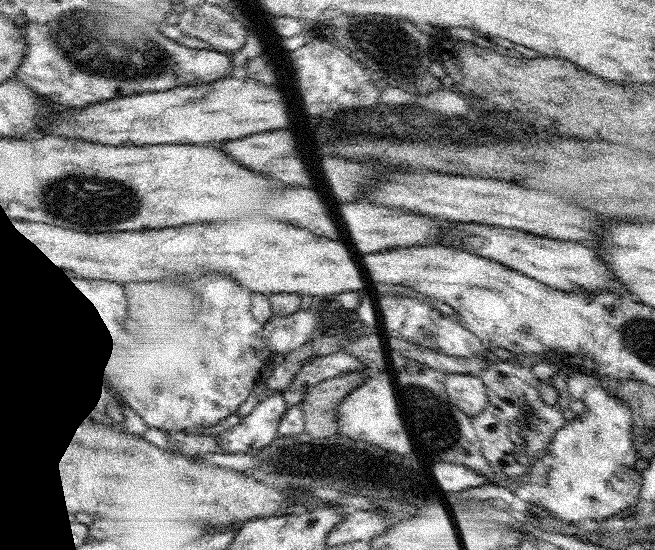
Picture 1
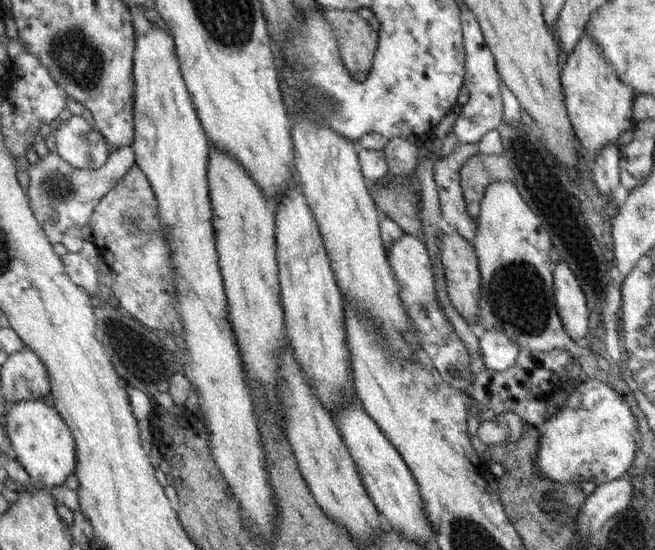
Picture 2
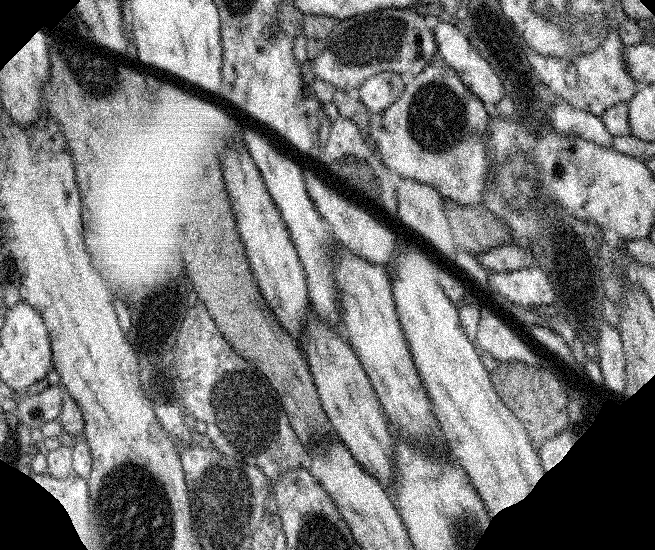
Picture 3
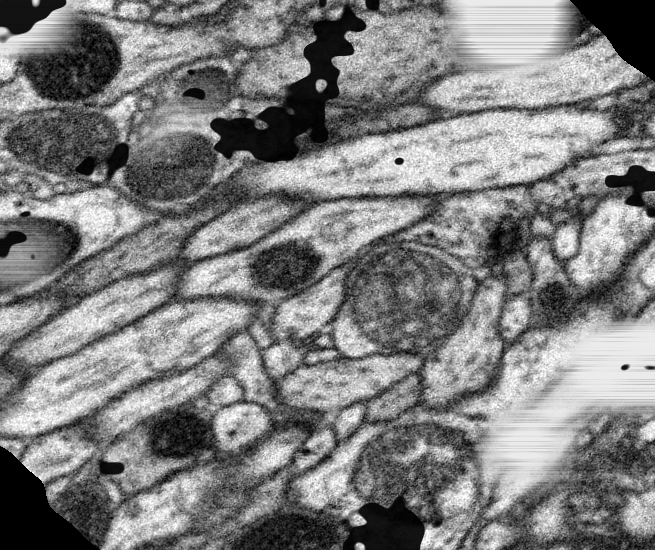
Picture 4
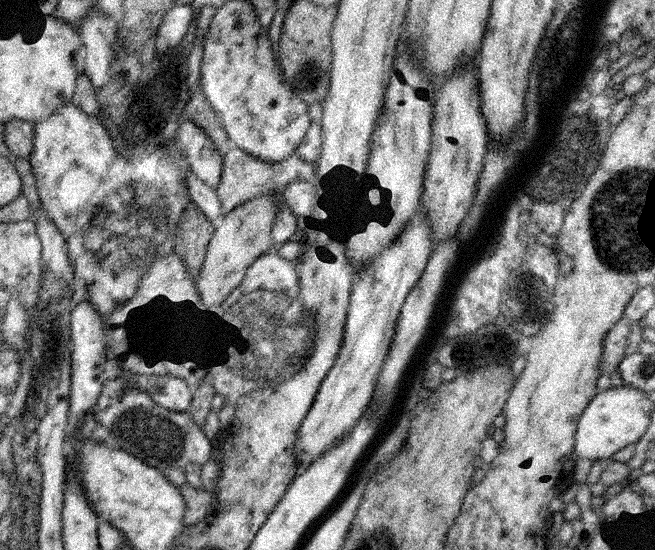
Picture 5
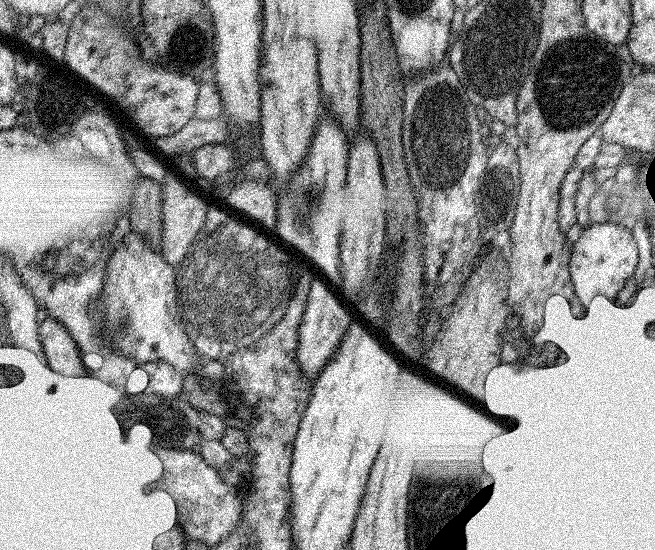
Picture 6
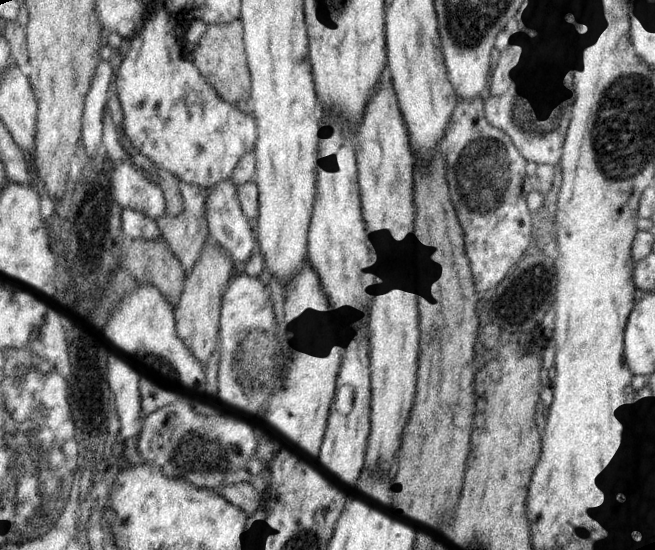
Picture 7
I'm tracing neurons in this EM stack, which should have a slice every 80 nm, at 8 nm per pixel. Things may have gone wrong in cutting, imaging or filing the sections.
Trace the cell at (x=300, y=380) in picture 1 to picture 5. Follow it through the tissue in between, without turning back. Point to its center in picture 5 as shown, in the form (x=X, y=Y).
(x=245, y=178)

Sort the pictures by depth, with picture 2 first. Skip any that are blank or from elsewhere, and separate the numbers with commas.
2, 1, 7, 3, 5, 6, 4

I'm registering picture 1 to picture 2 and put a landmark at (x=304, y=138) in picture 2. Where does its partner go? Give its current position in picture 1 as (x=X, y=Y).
(x=248, y=237)

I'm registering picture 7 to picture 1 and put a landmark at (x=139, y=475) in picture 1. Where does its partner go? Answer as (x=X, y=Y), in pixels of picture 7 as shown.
(x=68, y=64)

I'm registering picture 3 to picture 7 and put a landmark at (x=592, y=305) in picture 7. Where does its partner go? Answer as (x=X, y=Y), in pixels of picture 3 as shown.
(x=89, y=345)

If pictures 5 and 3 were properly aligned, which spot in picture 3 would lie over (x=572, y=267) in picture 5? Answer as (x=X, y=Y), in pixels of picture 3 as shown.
(x=150, y=440)

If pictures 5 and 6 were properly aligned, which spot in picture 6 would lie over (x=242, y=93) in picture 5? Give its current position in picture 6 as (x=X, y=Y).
(x=118, y=91)

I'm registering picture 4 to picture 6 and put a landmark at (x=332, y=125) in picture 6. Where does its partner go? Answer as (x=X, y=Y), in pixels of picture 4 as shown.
(x=206, y=275)

